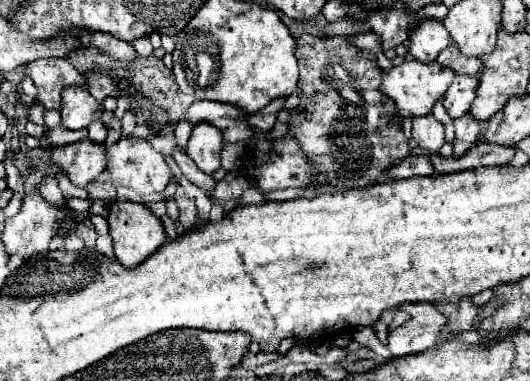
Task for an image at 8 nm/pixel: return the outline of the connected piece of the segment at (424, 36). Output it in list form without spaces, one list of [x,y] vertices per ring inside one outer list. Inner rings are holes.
[[[424,19],[410,37],[410,53],[420,61],[434,61],[450,43],[452,37],[440,19]]]

